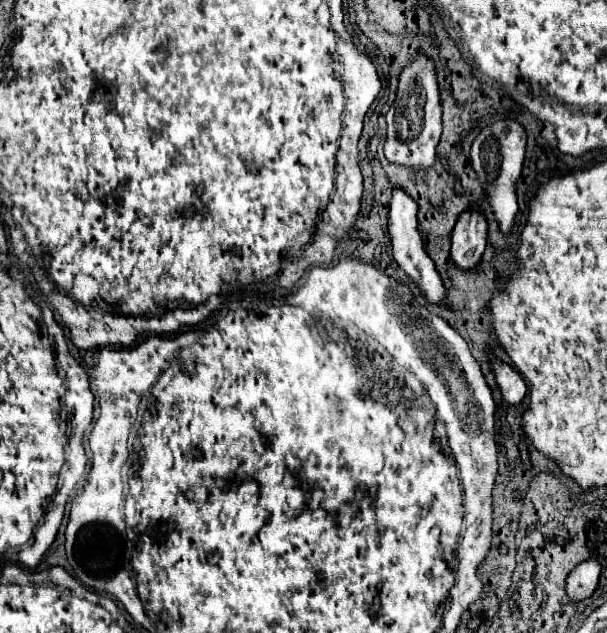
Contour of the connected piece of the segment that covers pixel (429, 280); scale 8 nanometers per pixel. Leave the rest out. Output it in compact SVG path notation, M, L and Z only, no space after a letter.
M395 189L393 197L391 197L389 235L391 235L391 243L393 243L393 259L397 261L397 265L409 275L409 279L415 283L415 287L425 295L425 299L429 303L447 307L443 281L441 281L441 277L439 277L439 273L435 269L435 263L425 253L425 243L423 243L423 239L421 239L421 235L417 231L417 203L401 189Z

